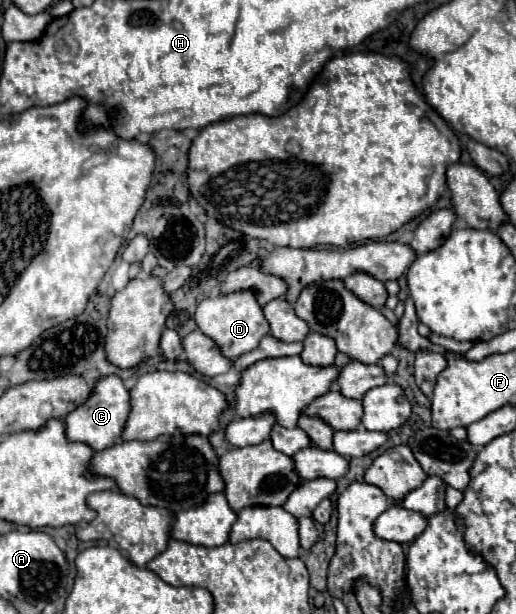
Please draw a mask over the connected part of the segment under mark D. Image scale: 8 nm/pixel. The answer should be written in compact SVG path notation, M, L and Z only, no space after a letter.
M250 290L202 300L202 304L198 304L196 308L196 324L202 334L216 342L216 346L228 360L234 360L240 354L254 350L260 338L268 334L268 324L266 318L262 316L262 308L258 306L254 292Z

